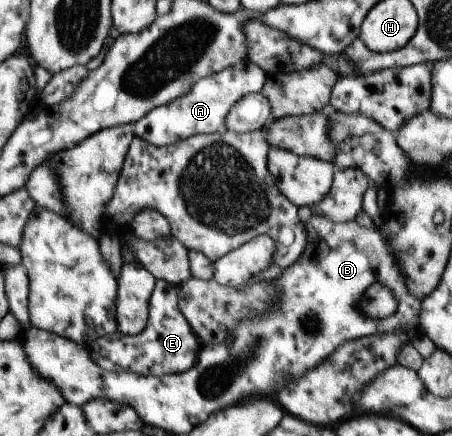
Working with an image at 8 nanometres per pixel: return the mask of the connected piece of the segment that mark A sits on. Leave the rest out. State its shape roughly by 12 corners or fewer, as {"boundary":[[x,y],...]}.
{"boundary":[[244,59],[131,124],[148,145],[223,131],[268,74]]}

